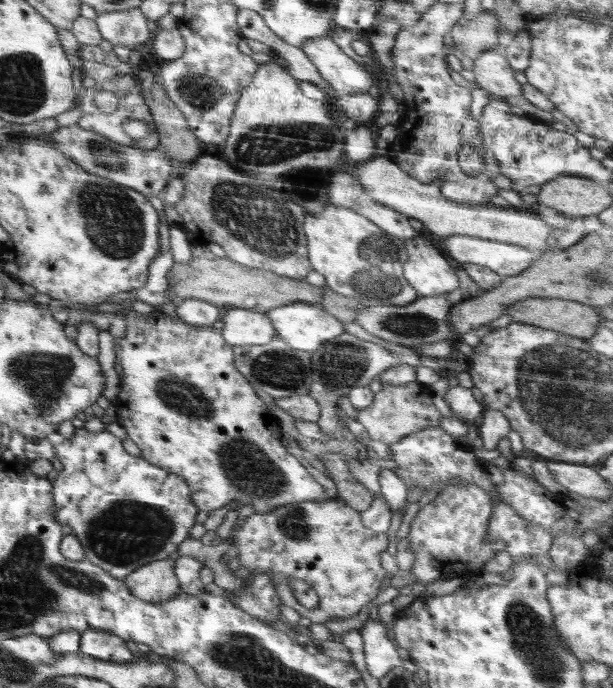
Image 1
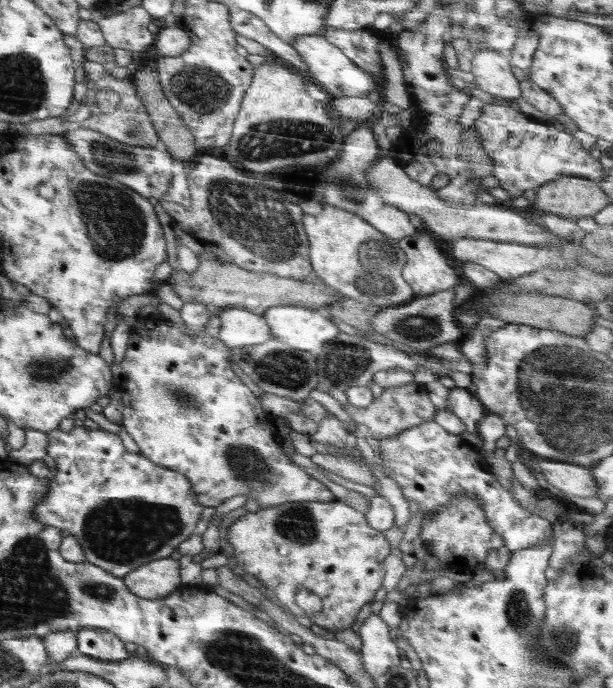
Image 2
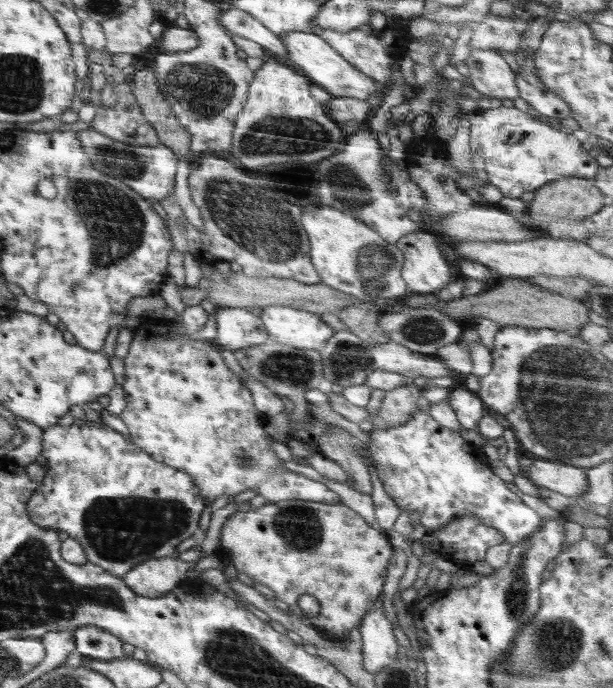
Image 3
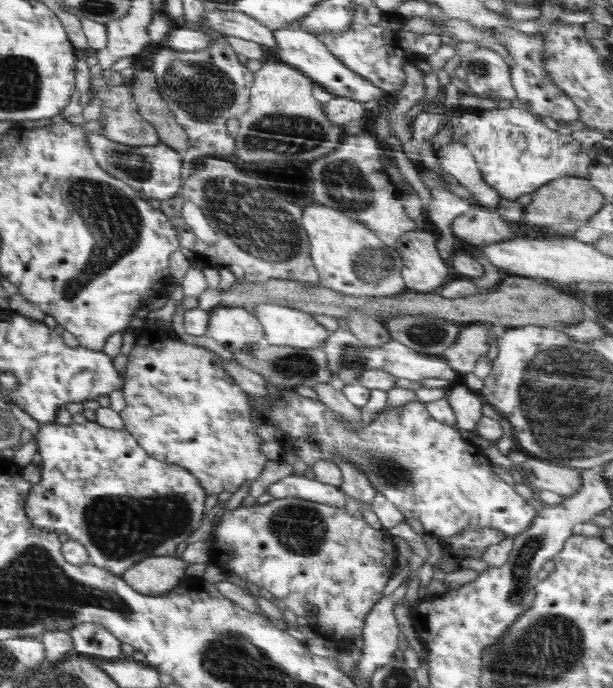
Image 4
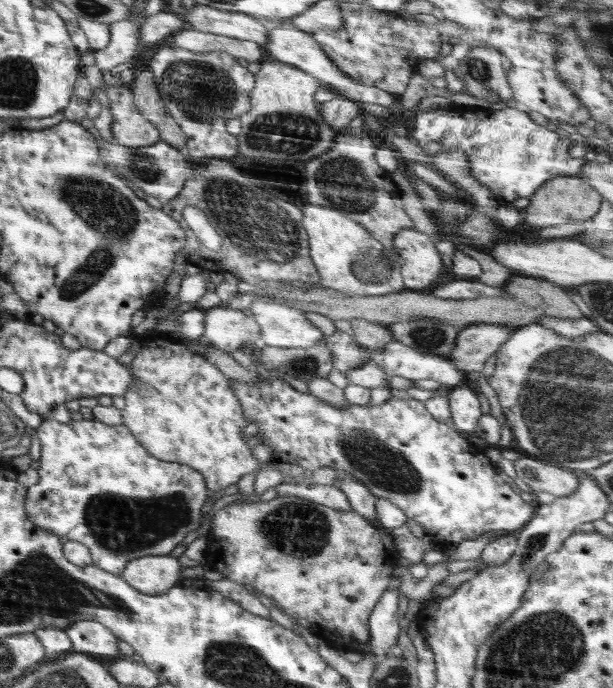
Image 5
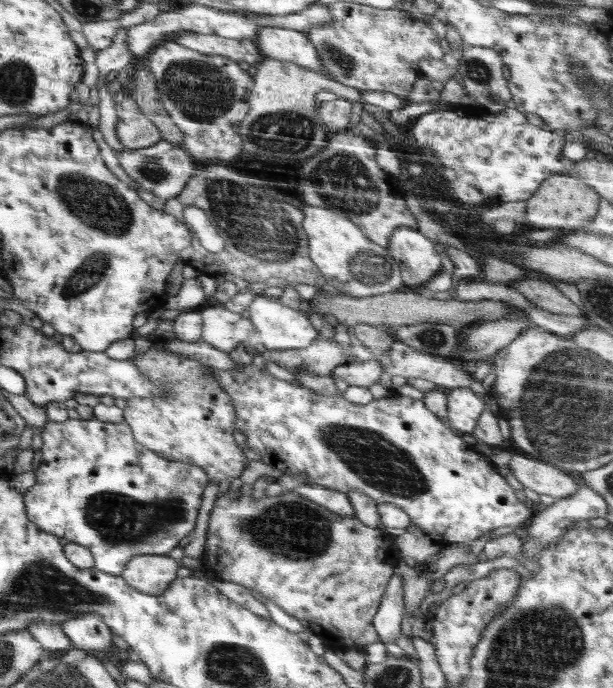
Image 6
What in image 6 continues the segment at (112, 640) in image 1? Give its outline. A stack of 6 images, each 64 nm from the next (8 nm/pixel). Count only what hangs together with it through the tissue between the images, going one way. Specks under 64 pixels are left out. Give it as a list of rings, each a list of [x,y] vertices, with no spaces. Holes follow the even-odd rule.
[[[86,612],[60,625],[71,641],[72,648],[92,653],[108,652],[112,648],[112,632],[100,615]]]

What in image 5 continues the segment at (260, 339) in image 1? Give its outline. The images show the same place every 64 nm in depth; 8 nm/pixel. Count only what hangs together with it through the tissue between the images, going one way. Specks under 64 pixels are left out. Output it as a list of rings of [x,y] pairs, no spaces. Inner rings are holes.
[[[223,304],[204,311],[202,338],[216,349],[231,354],[241,349],[245,342],[259,343],[260,327],[247,311],[231,309]]]

